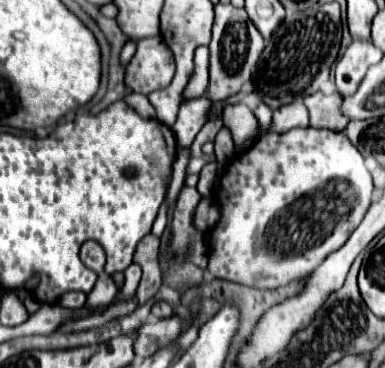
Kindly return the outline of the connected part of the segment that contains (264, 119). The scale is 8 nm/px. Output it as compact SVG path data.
M259 103L259 105L257 105L257 109L255 109L255 117L259 119L261 133L267 131L267 127L269 127L269 123L271 123L271 115L273 115L273 111L271 111L269 107L265 107L265 103Z

